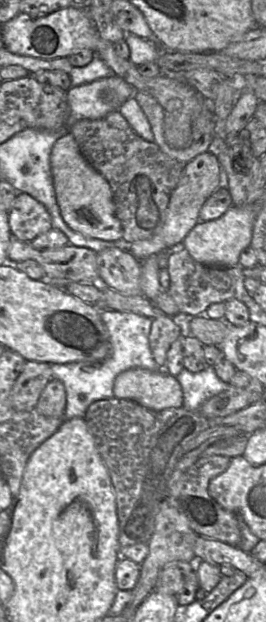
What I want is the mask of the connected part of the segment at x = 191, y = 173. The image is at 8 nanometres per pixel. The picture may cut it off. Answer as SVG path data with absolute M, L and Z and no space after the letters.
M207 151L197 155L193 160L184 164L180 180L173 190L166 210L162 228L152 238L131 243L130 252L143 261L178 243L182 243L186 235L200 221L199 212L209 196L223 184L223 171L216 155Z

